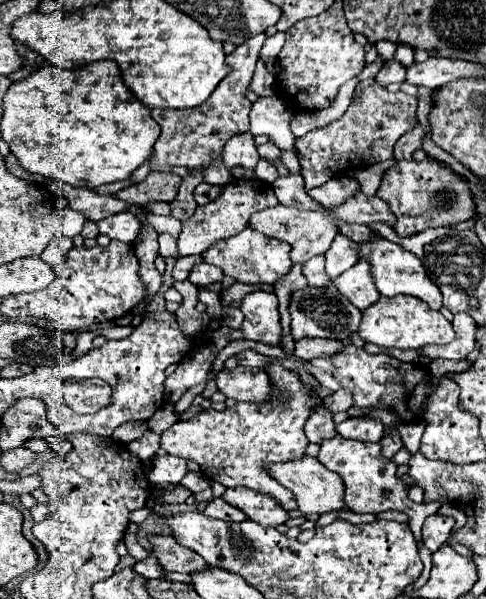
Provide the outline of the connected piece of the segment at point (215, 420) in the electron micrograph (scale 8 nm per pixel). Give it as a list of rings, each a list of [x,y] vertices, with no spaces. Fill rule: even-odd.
[[[265,366],[265,370],[273,382],[269,404],[259,406],[249,402],[237,402],[233,408],[225,408],[223,412],[217,412],[213,408],[203,410],[199,416],[191,420],[179,420],[171,428],[167,428],[161,436],[161,448],[167,454],[195,460],[209,480],[219,482],[225,488],[245,486],[249,490],[261,492],[265,496],[275,498],[289,512],[297,508],[295,496],[287,488],[279,486],[263,470],[263,466],[295,460],[305,454],[309,440],[303,432],[303,424],[313,410],[313,394],[301,384],[295,372],[271,370],[271,366]],[[277,390],[289,392],[289,398],[285,402],[277,400]]]

